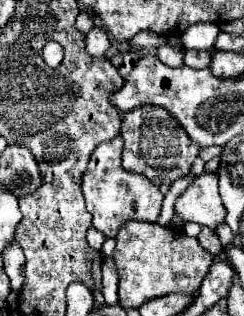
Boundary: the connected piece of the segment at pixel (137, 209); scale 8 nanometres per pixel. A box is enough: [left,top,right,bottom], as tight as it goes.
[82,136,164,238]

